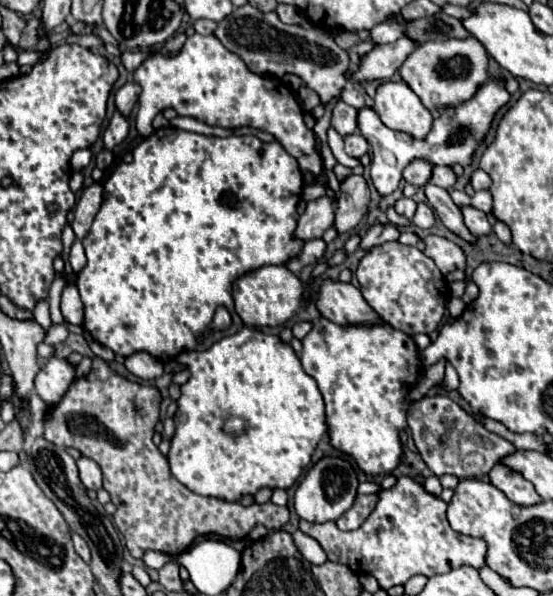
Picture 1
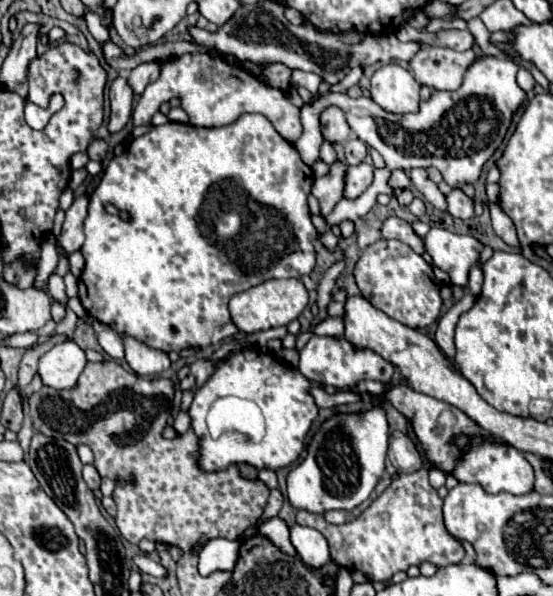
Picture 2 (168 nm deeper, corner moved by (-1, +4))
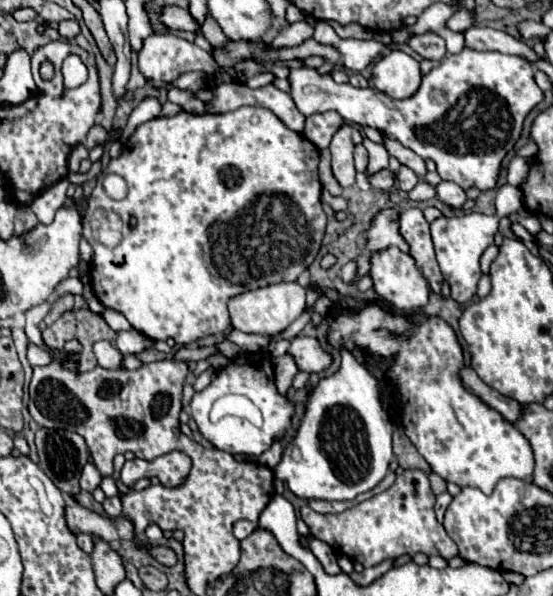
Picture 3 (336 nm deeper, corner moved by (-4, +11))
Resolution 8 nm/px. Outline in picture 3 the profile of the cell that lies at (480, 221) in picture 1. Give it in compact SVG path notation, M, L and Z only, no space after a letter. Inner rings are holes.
M439 182L437 186L435 186L435 190L437 190L437 198L443 202L443 204L449 204L449 206L453 206L453 208L461 208L463 204L465 204L465 200L467 200L467 196L465 196L465 190L463 188L459 188L455 182Z

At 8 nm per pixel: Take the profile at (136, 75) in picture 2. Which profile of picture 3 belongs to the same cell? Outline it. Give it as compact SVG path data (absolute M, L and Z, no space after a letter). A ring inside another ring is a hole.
M165 32L165 34L151 34L143 42L143 48L139 52L139 70L143 72L143 76L147 80L167 84L167 82L173 82L181 74L191 72L191 70L201 70L205 74L213 74L217 70L217 62L211 54L201 50L197 44L191 44L185 38L179 38L171 32Z

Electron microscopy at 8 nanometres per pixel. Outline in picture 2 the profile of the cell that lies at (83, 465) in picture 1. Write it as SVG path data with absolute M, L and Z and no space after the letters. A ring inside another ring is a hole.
M84 465L84 481L92 491L100 487L100 475L98 475L94 465Z

